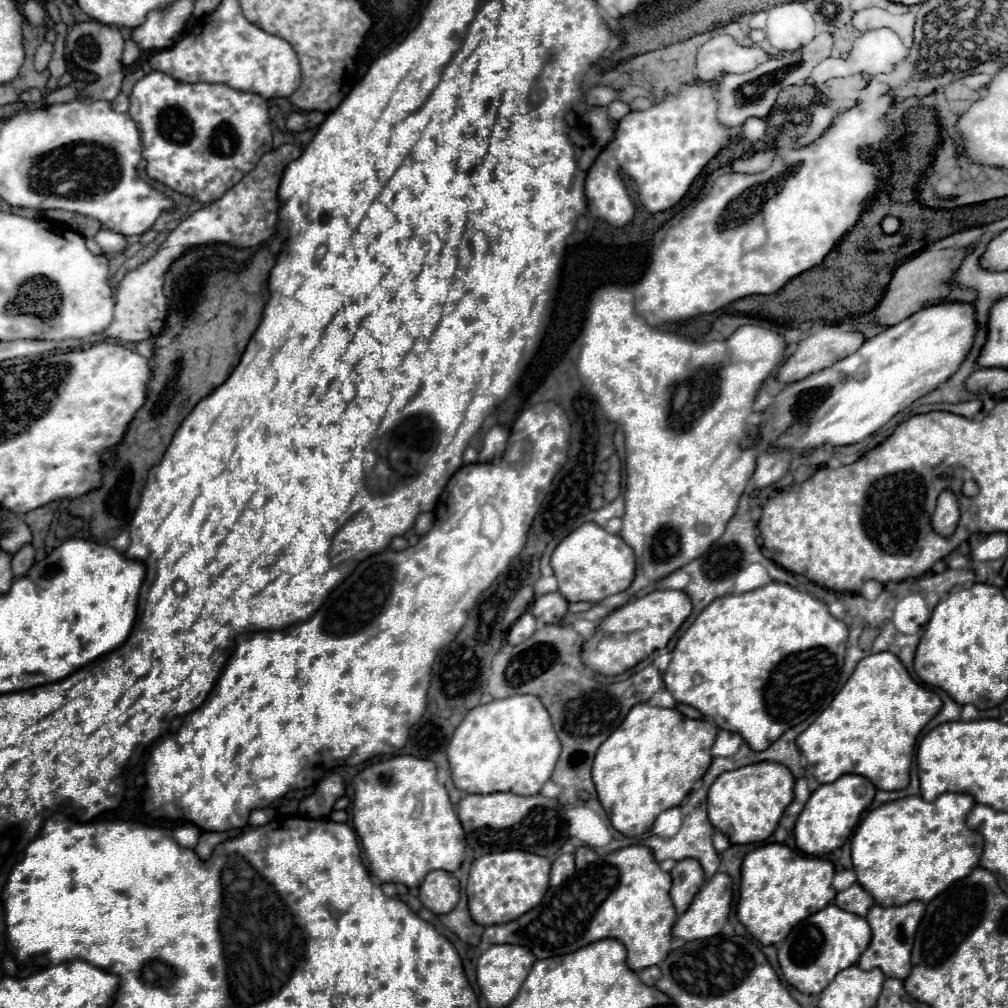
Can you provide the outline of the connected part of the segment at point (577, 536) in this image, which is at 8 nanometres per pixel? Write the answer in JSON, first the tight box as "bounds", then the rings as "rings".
{"bounds":[550,522,636,602],"rings":[[[584,522],[574,532],[570,532],[552,552],[550,566],[558,580],[558,592],[568,602],[600,602],[612,594],[624,592],[632,584],[636,572],[636,562],[632,548],[624,544],[618,534],[610,534],[594,522]]]}

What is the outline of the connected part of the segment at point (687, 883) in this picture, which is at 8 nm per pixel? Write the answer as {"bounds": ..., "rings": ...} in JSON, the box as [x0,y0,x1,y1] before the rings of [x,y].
{"bounds":[670,858,704,916],"rings":[[[688,858],[688,860],[680,860],[670,874],[672,874],[670,896],[676,906],[678,916],[682,916],[688,910],[688,906],[690,906],[692,898],[696,896],[696,892],[700,890],[700,886],[704,884],[704,872],[702,872],[698,860]]]}

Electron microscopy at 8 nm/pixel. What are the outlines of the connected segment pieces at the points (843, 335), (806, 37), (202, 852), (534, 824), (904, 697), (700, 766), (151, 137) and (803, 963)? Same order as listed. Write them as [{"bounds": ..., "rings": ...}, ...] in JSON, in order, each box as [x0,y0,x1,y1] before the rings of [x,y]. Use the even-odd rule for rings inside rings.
[{"bounds":[776,326,864,384],"rings":[[[824,326],[824,328],[814,328],[804,340],[798,342],[798,348],[794,350],[792,356],[788,356],[784,360],[784,364],[780,366],[780,370],[776,372],[776,380],[782,382],[782,384],[788,384],[788,382],[796,382],[796,380],[802,380],[804,376],[810,376],[812,372],[818,372],[818,370],[824,370],[828,366],[832,366],[834,362],[850,356],[852,352],[856,352],[860,348],[860,344],[864,342],[862,334],[860,332],[844,332],[836,326]]]},{"bounds":[768,2,814,52],"rings":[[[786,2],[768,10],[768,42],[780,52],[796,52],[814,38],[814,16],[804,2]]]},{"bounds":[194,830,240,860],"rings":[[[232,830],[232,832],[226,832],[226,834],[218,834],[218,832],[202,832],[202,836],[200,836],[198,846],[194,848],[194,852],[198,854],[200,860],[208,860],[210,854],[212,854],[212,850],[214,850],[220,842],[224,842],[224,840],[232,838],[232,836],[238,836],[238,834],[240,834],[240,830]]]},{"bounds":[456,792,570,858],"rings":[[[494,792],[494,794],[468,794],[462,796],[456,804],[458,820],[466,832],[466,842],[474,850],[476,858],[490,852],[504,850],[526,850],[546,858],[554,858],[562,840],[570,838],[566,830],[566,818],[562,806],[542,794],[536,796],[518,796],[512,792]],[[482,830],[494,830],[496,834],[482,834]]]},{"bounds":[796,652,940,790],"rings":[[[892,652],[870,654],[858,662],[830,706],[796,738],[796,746],[806,756],[806,770],[820,784],[842,774],[860,774],[878,790],[902,790],[910,782],[916,738],[940,708],[940,696],[916,684]]]},{"bounds":[592,704,718,836],"rings":[[[636,704],[620,728],[598,748],[592,778],[596,784],[598,798],[612,822],[612,826],[626,836],[642,836],[650,832],[654,820],[660,812],[678,806],[692,786],[706,774],[712,762],[712,744],[716,740],[718,728],[708,720],[692,720],[682,716],[674,708],[658,708],[650,704]]]},{"bounds":[128,72,272,202],"rings":[[[150,72],[132,88],[128,114],[140,132],[148,176],[200,202],[224,196],[272,150],[268,102],[226,84],[182,84],[164,72]]]},{"bounds":[778,904,870,994],"rings":[[[830,904],[824,910],[802,920],[788,934],[788,938],[778,944],[778,962],[790,986],[804,994],[820,994],[840,970],[858,962],[864,948],[868,948],[870,938],[870,926],[862,916],[844,912],[842,908]]]}]

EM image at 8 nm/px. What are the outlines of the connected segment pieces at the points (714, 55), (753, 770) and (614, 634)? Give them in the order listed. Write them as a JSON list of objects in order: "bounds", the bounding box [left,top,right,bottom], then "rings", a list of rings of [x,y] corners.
[{"bounds":[698,34,760,78],"rings":[[[720,34],[710,38],[698,52],[698,78],[716,72],[748,72],[760,64],[760,48],[742,46],[732,36]]]},{"bounds":[708,762,794,844],"rings":[[[758,762],[738,770],[724,772],[716,778],[708,794],[708,816],[732,844],[756,844],[768,840],[794,798],[794,776],[778,762]]]},{"bounds":[582,590,692,676],"rings":[[[652,590],[644,596],[632,598],[628,604],[616,608],[608,614],[596,634],[584,642],[582,660],[584,664],[600,674],[616,676],[624,670],[634,668],[640,660],[650,656],[654,650],[660,650],[668,644],[668,640],[676,634],[682,622],[690,616],[692,602],[684,590]]]}]

